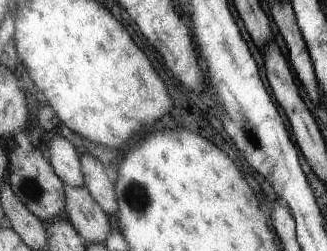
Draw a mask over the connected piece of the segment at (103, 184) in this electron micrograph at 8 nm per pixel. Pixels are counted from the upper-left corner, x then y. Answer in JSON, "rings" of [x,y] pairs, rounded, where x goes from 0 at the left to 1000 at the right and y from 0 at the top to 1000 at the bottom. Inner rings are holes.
{"rings":[[[248,610],[242,633],[260,749],[327,853],[355,853],[352,753],[346,729],[318,693],[318,661],[306,641],[294,641],[281,618],[251,618]]]}

